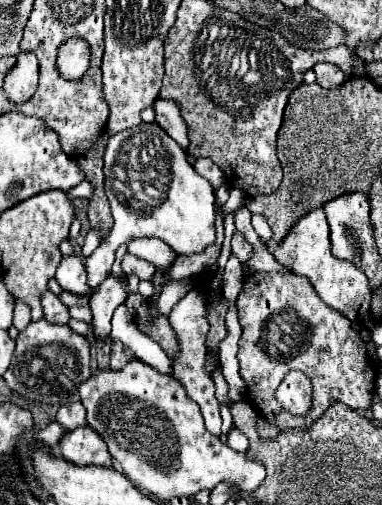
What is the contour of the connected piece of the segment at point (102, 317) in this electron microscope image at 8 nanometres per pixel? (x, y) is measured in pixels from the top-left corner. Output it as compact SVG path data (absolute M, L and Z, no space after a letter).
M108 277L98 291L90 297L90 309L92 309L92 333L96 341L106 341L110 335L110 317L114 309L126 301L126 291L120 279Z

